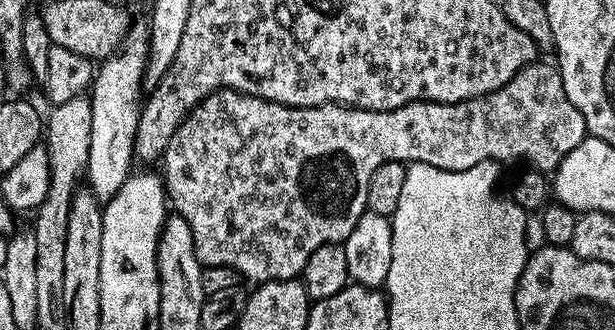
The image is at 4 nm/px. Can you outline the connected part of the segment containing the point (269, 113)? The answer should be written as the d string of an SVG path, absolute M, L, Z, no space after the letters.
M537 61L526 65L502 89L486 93L482 97L468 99L465 103L407 103L398 109L389 111L367 111L357 107L345 107L338 103L324 103L320 107L287 107L274 101L259 99L253 95L243 95L240 91L221 89L204 100L189 115L184 118L182 125L170 137L170 145L166 145L162 160L162 178L164 189L174 208L175 214L181 215L190 227L194 237L194 249L198 261L204 267L229 267L238 272L245 280L253 279L253 284L269 283L272 279L294 279L303 272L306 261L310 261L310 253L314 249L322 249L322 245L331 243L343 244L346 237L350 237L350 229L358 225L358 221L368 210L366 189L370 185L370 177L378 165L391 159L399 159L405 164L429 163L438 169L447 171L461 171L470 169L470 165L478 165L487 159L528 158L533 168L545 173L555 172L556 167L572 149L586 138L586 128L582 113L570 105L570 97L566 97L566 89L562 85L559 70L551 62Z

